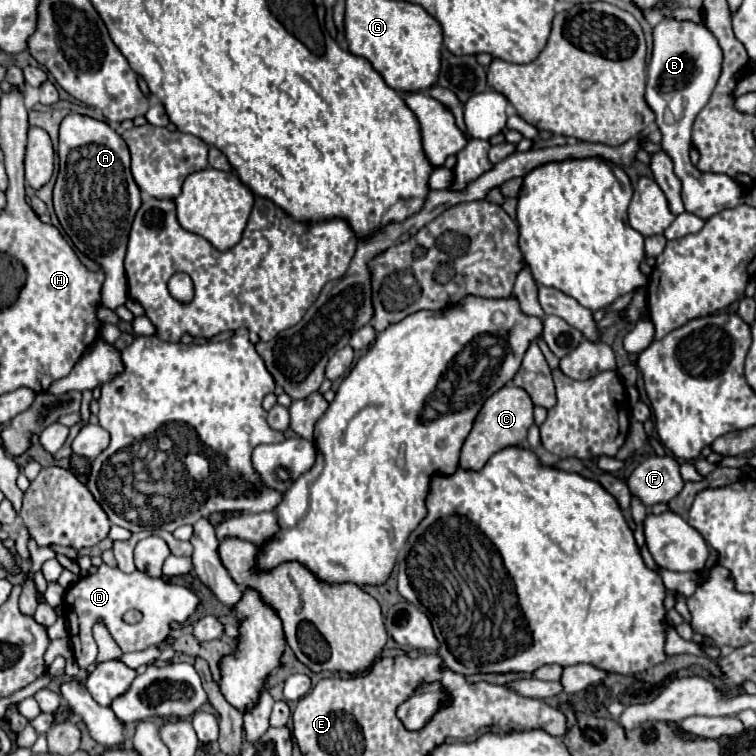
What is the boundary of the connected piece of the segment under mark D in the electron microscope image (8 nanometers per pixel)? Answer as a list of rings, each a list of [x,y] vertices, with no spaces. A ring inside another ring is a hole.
[[[100,564],[94,574],[80,578],[72,588],[68,588],[64,596],[66,620],[68,620],[76,664],[84,670],[96,662],[98,646],[92,636],[92,626],[96,622],[104,622],[104,626],[108,628],[116,644],[122,648],[122,652],[138,652],[166,640],[170,634],[170,624],[172,622],[182,624],[188,616],[196,612],[198,604],[200,604],[198,596],[184,586],[166,582],[162,578],[154,578],[142,570],[124,574],[120,568]],[[132,608],[138,608],[144,614],[144,618],[136,624],[126,624],[122,616],[126,610],[132,610]]]

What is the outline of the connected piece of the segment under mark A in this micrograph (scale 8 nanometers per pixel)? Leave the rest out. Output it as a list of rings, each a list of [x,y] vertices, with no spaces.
[[[68,114],[60,124],[60,172],[54,186],[56,216],[72,244],[104,272],[100,302],[114,310],[128,300],[124,254],[128,232],[140,208],[140,190],[130,172],[126,142],[106,124],[82,114]]]

